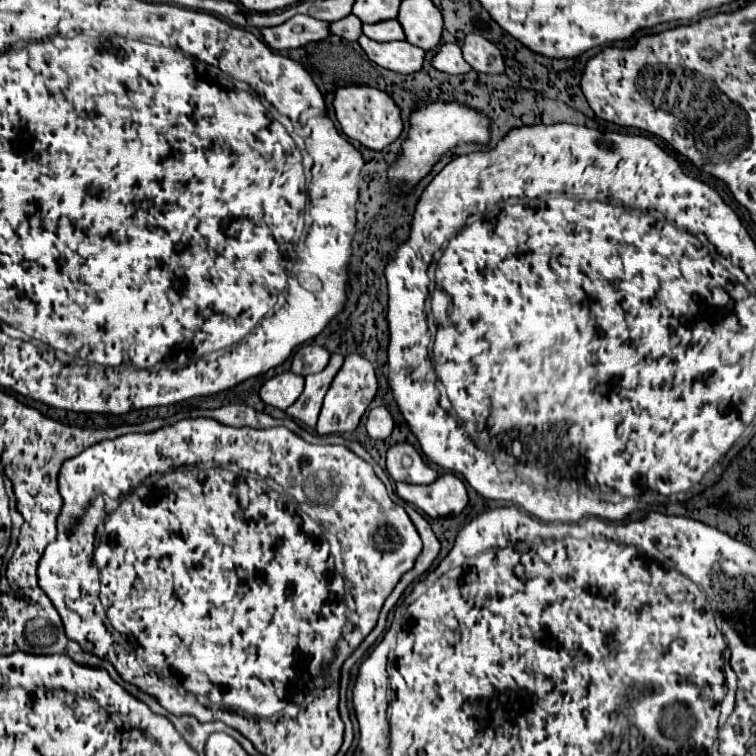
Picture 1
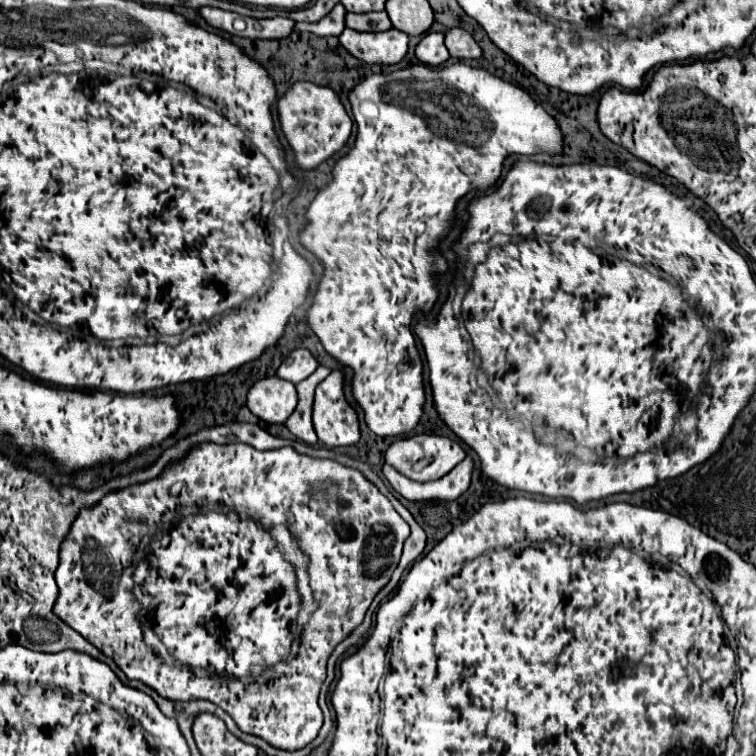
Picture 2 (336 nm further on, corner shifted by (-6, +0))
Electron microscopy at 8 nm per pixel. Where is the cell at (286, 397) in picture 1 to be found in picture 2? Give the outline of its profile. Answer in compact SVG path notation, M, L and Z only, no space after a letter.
M278 376L256 380L246 396L248 410L268 424L284 424L294 412L298 394L294 384Z

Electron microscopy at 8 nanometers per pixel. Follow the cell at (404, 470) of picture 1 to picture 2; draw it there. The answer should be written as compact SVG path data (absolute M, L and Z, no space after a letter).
M416 434L408 438L398 438L386 450L386 462L414 482L432 482L446 476L458 462L464 460L464 456L466 452L458 442L446 436L432 436L432 434Z

